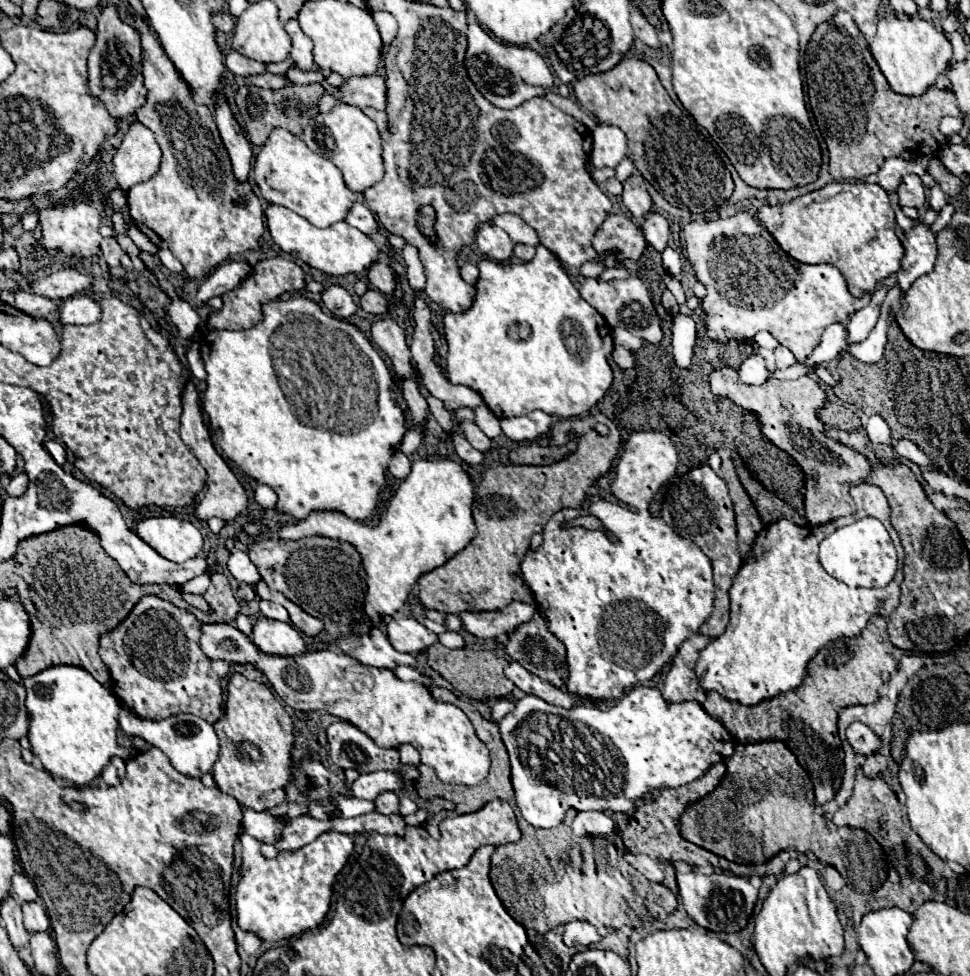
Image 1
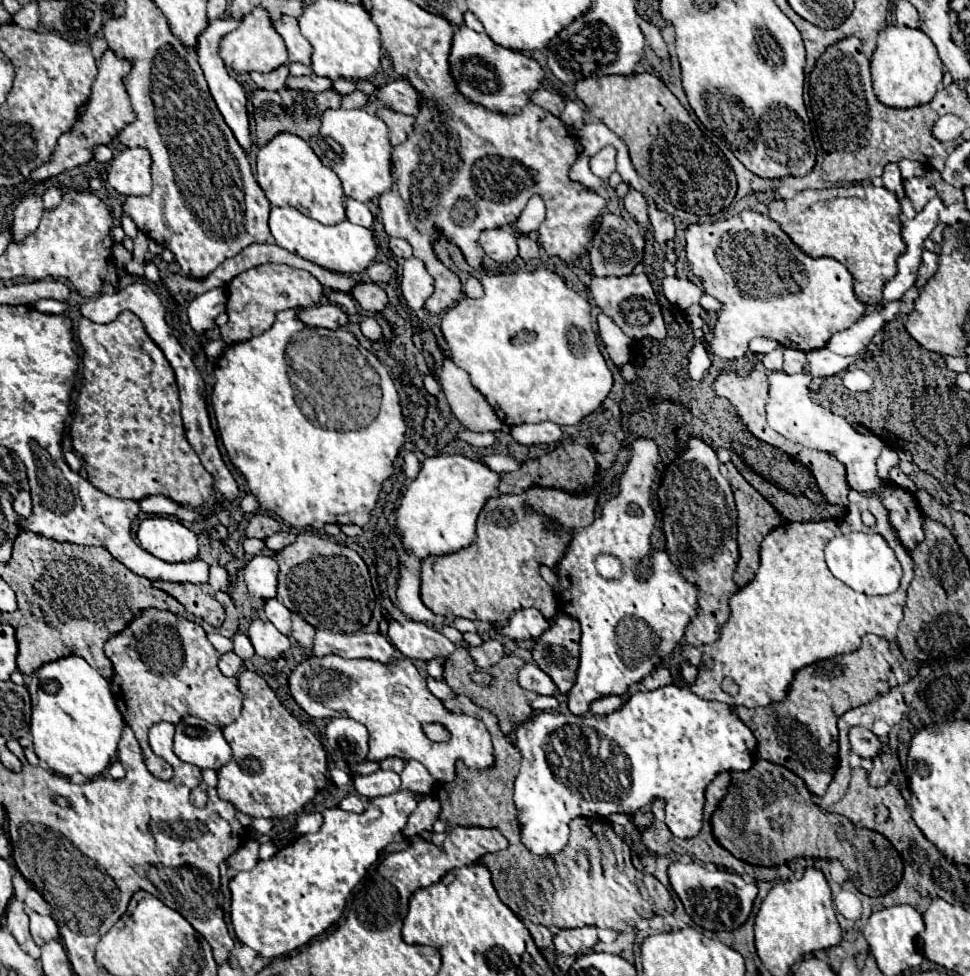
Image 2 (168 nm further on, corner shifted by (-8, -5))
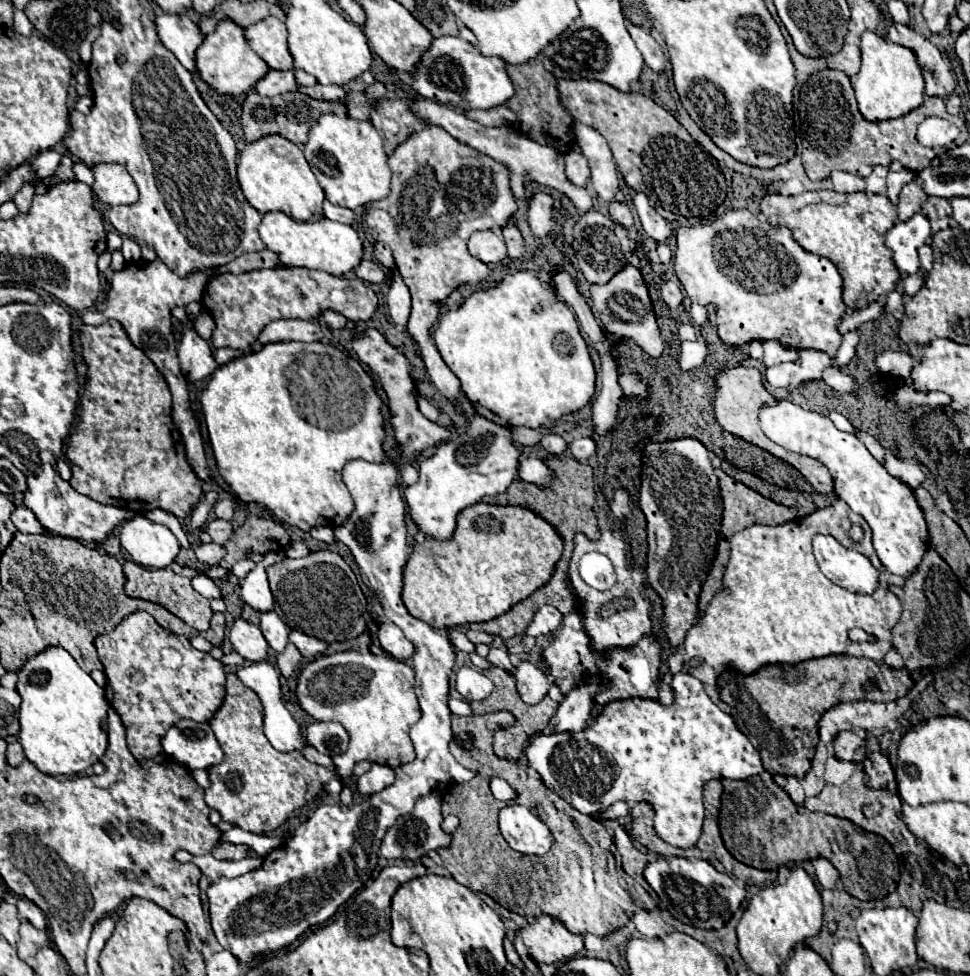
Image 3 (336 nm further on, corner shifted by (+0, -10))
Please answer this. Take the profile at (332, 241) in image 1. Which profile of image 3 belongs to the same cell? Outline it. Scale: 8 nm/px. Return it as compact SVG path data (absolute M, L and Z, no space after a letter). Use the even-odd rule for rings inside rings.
M268 212L262 216L258 232L266 248L276 252L284 266L304 266L326 270L334 276L344 276L352 272L362 260L362 242L356 230L348 224L332 222L328 218L318 222L296 222L284 212Z

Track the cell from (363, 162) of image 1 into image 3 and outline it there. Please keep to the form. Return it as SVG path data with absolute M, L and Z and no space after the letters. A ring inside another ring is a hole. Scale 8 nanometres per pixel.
M322 114L318 124L308 132L304 156L332 204L356 210L364 204L386 198L390 192L390 168L386 164L388 156L384 152L384 140L372 122L354 120L350 116L340 118L336 114Z

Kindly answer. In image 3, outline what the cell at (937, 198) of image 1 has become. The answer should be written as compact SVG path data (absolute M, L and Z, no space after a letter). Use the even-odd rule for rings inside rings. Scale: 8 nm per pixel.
M920 246L918 256L920 256L920 270L928 272L932 268L932 248L930 246Z

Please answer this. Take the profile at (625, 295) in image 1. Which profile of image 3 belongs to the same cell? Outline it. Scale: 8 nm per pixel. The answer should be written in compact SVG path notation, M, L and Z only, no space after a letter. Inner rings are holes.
M632 264L624 266L608 284L604 286L592 286L590 288L594 310L600 312L600 320L606 328L606 332L618 336L618 338L630 338L634 340L648 356L658 358L662 354L662 340L660 340L660 330L656 324L656 316L652 310L652 302L648 296L648 288L644 284L644 278L640 270Z

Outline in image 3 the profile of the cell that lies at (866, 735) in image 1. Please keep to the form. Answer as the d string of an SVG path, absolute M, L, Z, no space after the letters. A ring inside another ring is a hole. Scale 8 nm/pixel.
M840 732L832 742L832 750L838 760L850 760L858 764L866 758L866 744L854 732Z

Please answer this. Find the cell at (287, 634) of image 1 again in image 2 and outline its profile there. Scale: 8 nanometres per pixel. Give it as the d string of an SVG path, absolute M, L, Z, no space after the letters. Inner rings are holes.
M254 619L250 623L248 637L256 649L256 655L260 655L268 661L278 659L284 651L288 651L292 647L288 635L280 633L270 621L262 621L262 619Z

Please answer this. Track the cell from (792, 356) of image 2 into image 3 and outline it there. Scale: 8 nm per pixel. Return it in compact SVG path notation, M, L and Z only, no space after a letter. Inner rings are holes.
M814 349L799 350L796 362L784 362L766 368L766 380L772 386L796 388L802 382L819 380L823 370L831 366L831 358L824 352Z

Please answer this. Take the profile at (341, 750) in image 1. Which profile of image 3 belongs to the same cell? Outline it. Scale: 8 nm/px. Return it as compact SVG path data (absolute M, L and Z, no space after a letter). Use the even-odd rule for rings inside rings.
M312 722L306 728L306 742L320 754L336 756L348 746L348 732L338 722Z

